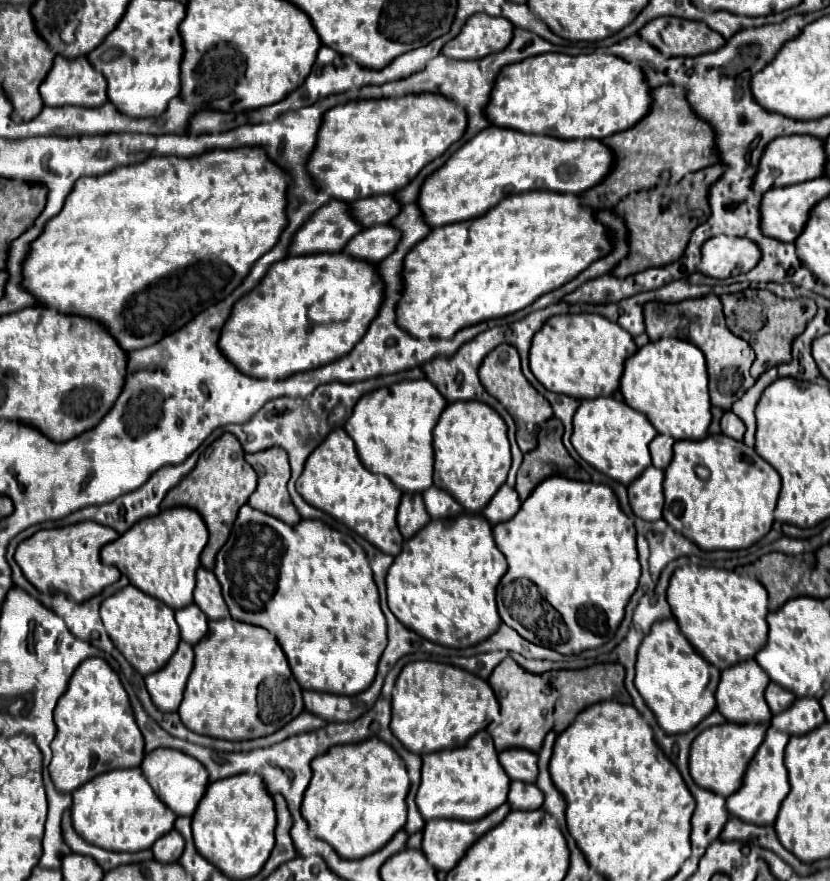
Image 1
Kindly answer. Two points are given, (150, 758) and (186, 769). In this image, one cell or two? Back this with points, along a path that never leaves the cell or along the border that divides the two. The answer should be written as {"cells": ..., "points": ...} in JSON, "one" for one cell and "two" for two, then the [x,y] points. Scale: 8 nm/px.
{"cells":"one","points":[[174,762]]}

